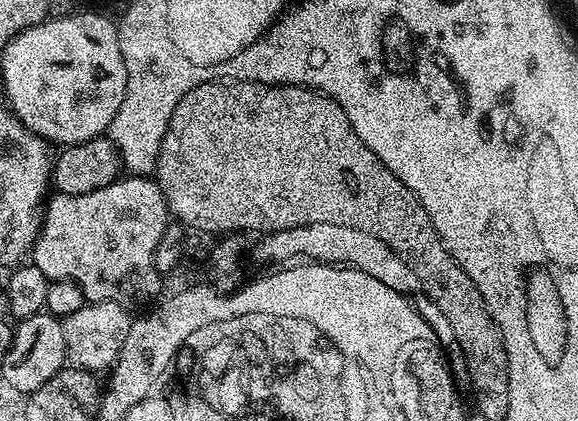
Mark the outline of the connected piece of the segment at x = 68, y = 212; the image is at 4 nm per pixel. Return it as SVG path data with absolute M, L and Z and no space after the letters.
M124 175L119 181L82 195L53 192L47 198L44 224L40 227L40 236L36 238L30 257L38 271L42 271L49 281L78 283L85 302L105 301L125 307L147 306L161 296L162 275L154 267L154 251L158 247L158 239L162 239L169 224L168 204L155 180Z

